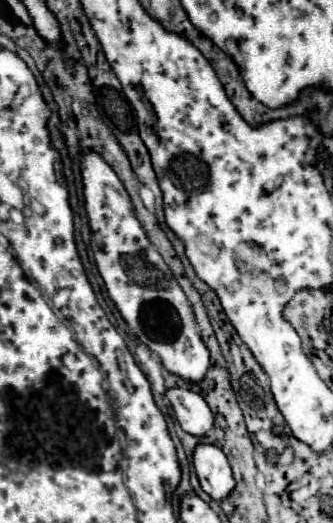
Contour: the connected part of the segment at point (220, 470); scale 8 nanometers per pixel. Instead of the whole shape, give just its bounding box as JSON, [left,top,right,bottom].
[193,444,235,500]

